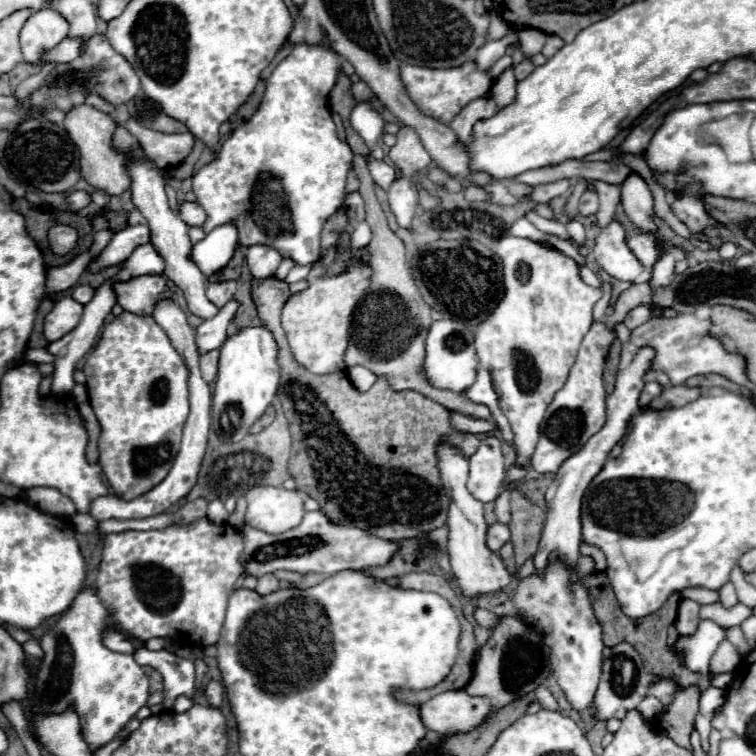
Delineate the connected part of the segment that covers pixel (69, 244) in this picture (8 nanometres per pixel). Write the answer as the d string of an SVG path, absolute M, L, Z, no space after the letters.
M56 224L50 228L50 234L48 234L48 240L50 240L50 248L56 256L64 256L68 254L76 242L78 242L78 232L76 228L72 226L62 226L62 224Z

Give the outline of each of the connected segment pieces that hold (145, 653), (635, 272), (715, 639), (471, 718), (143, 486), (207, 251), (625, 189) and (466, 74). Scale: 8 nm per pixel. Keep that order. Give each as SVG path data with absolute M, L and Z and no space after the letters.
M142 646L136 654L134 660L142 666L152 666L162 674L164 680L164 702L162 708L170 710L176 702L178 696L194 696L196 692L196 678L194 678L194 662L188 658L180 658L172 652L160 650L160 652L150 652L146 646Z
M612 220L606 228L602 228L594 246L596 262L616 280L634 282L642 272L640 260L626 244L626 230L618 220Z
M702 620L698 630L692 636L680 636L676 640L676 652L684 652L686 668L706 678L714 678L708 668L710 656L714 654L716 646L726 638L726 630L710 620Z
M464 690L442 692L422 704L420 716L428 730L442 736L468 734L490 718L492 706L486 698L470 696Z
M122 312L104 326L98 344L88 354L84 374L90 404L102 424L102 434L98 440L100 466L110 486L114 488L114 494L122 500L134 500L160 484L176 460L182 440L182 428L190 410L186 364L152 316L140 318L132 312Z
M226 222L212 232L208 232L190 250L190 260L208 278L220 272L234 256L238 248L238 228L234 222Z
M632 172L620 186L622 190L622 208L626 216L646 234L654 234L656 224L654 224L654 212L652 212L652 194L642 180L640 174Z
M468 60L456 68L444 68L444 70L422 68L422 66L402 66L400 76L402 76L402 84L406 86L406 92L408 92L410 100L416 104L416 108L424 116L430 116L442 124L452 122L458 116L458 112L464 106L468 106L472 100L486 96L494 84L490 74L480 70L474 60Z

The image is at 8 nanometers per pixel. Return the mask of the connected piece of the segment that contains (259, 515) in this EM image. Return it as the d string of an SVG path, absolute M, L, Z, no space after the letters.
M252 486L246 492L246 502L246 524L268 534L288 532L296 528L306 516L306 506L300 490Z

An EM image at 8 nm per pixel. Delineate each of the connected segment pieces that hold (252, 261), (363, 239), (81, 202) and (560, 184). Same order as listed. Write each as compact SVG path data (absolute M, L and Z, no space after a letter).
M256 244L246 250L246 262L250 266L250 274L260 280L266 276L274 276L276 268L280 266L280 260L282 260L282 254L272 246Z
M366 222L356 224L356 230L354 230L354 234L352 234L352 246L354 246L354 248L362 248L362 246L366 246L366 244L370 242L370 238L372 238L370 226L368 226Z
M74 190L74 192L70 192L66 196L66 204L68 204L70 210L78 212L80 208L84 208L84 206L90 204L90 194L88 192L82 192L82 190Z
M558 180L550 184L538 184L532 188L532 200L534 202L550 202L552 198L564 194L570 188L570 180Z

